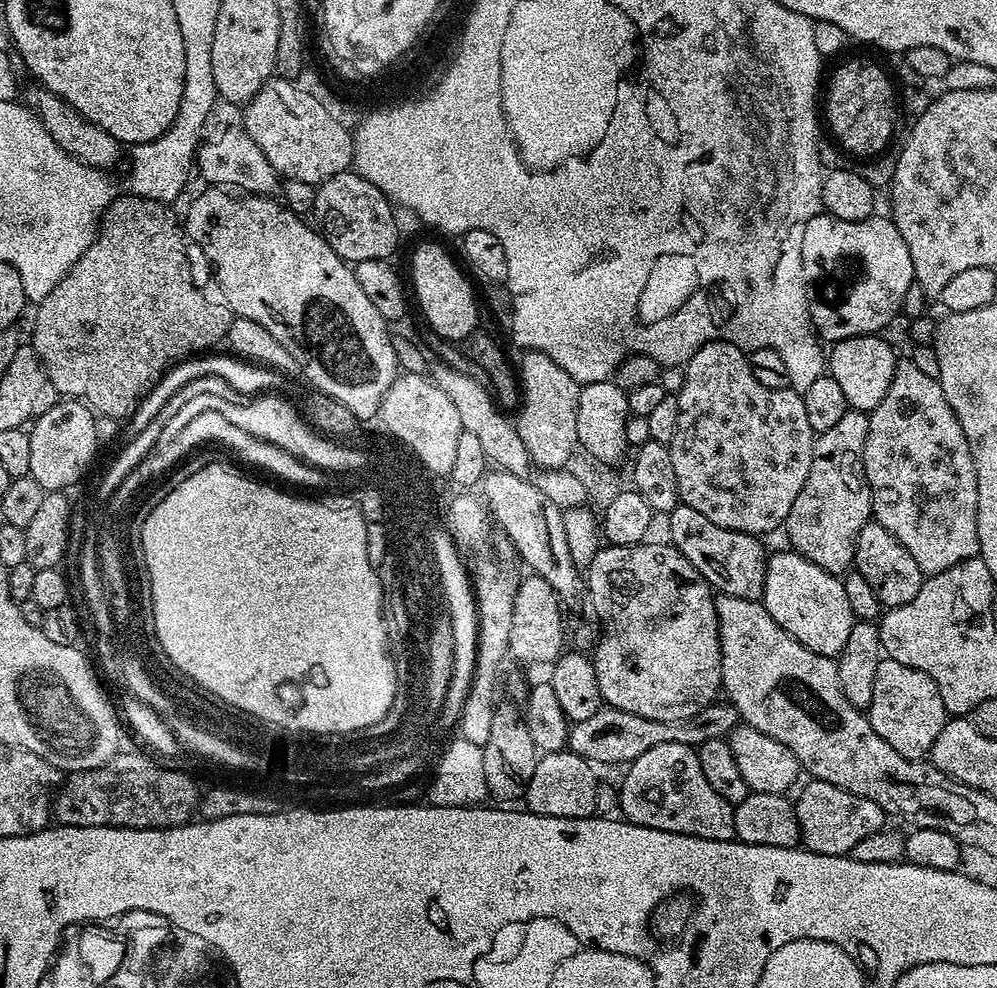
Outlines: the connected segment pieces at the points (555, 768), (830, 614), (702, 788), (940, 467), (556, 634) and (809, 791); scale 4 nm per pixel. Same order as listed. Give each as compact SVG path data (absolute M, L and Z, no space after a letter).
M570 751L546 752L537 759L534 774L528 780L523 803L537 816L561 816L587 820L596 811L597 769L589 761Z
M795 550L788 552L776 552L767 557L764 570L764 595L762 603L764 609L786 630L786 634L793 636L802 646L806 646L819 656L839 657L846 646L846 638L850 638L850 630L854 623L850 598L846 598L843 579L839 575L822 570L814 562L810 562L805 556L801 556Z
M668 740L646 750L646 754L656 756L656 760L668 760L668 768L664 768L668 776L660 776L659 782L650 784L655 796L652 796L652 808L648 808L648 828L703 840L736 840L734 805L706 782L706 774L702 774L702 766L698 766L695 747Z
M910 358L897 363L890 390L886 390L886 398L878 402L868 417L863 457L864 476L872 491L875 523L886 526L886 530L890 530L890 534L894 534L894 538L898 538L898 542L910 550L910 558L918 562L921 570L926 574L941 572L958 562L973 559L979 553L976 521L978 474L970 442L966 442L966 434L962 434L962 426L954 410L950 402L946 402L940 381L922 374L922 370L918 370Z
M528 574L521 579L514 595L513 625L509 640L509 653L517 661L520 659L524 664L548 666L560 659L566 648L566 632L564 636L564 620L560 617L560 607L560 597L541 576Z
M809 779L807 781L808 785L800 792L800 797L795 797L794 803L796 806L796 817L798 818L798 824L800 826L800 839L802 841L803 847L809 852L817 852L823 856L847 856L852 853L854 846L858 846L858 842L862 842L862 838L866 838L870 834L881 831L885 827L884 820L886 820L886 814L884 811L877 806L874 802L870 802L870 798L862 798L861 796L855 796L850 794L846 790L842 790L838 786L834 786L830 782L822 782L821 780Z

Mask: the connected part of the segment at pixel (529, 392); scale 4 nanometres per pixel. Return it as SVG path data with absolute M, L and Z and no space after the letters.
M528 350L523 355L520 364L518 360L522 395L515 413L517 416L514 416L516 433L518 438L522 438L522 446L526 446L537 469L563 469L567 465L564 463L572 456L572 448L578 445L578 398L581 385L546 354Z

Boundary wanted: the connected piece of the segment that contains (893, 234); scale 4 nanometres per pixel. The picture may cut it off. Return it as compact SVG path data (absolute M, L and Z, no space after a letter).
M817 214L814 218L810 218L810 222L806 222L806 230L802 234L802 274L808 295L808 312L812 316L812 326L816 329L817 337L825 341L828 339L828 342L835 342L851 336L871 336L879 333L884 330L880 328L886 327L895 318L896 312L898 316L903 309L906 290L910 290L910 286L914 283L914 266L910 262L910 250L906 250L906 242L902 242L902 234L898 234L895 222L887 215L880 215L873 214L867 220L858 222L846 222L827 214Z

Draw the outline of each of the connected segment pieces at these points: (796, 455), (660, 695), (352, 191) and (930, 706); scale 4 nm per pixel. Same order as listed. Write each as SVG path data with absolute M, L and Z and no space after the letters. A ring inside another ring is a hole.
M712 340L708 344L702 345L692 355L684 372L685 382L682 383L678 395L678 426L674 429L674 438L669 447L670 458L673 459L674 478L677 479L679 499L694 510L698 510L698 514L706 514L706 518L710 518L710 522L735 532L761 534L760 532L772 532L775 528L779 529L790 514L790 506L794 506L794 498L798 498L798 490L802 490L812 465L814 433L810 421L806 419L803 395L791 387L771 388L770 386L762 386L762 382L758 382L758 378L754 378L752 361L746 355L745 349L725 340Z
M671 542L648 543L601 547L586 569L586 596L592 599L592 608L604 631L604 637L594 644L600 699L607 707L621 708L642 718L684 722L711 705L717 699L716 691L719 693L722 688L716 596L695 566Z
M355 170L334 174L315 187L316 197L311 215L316 216L315 227L324 237L324 241L334 250L334 254L338 254L352 266L367 260L391 261L393 259L392 255L395 254L396 247L400 244L400 224L396 221L395 214L392 213L393 203L383 192L379 192L365 176L359 176Z
M887 658L877 663L872 703L868 705L866 715L872 729L883 740L890 742L898 754L917 762L923 761L931 753L938 734L942 734L944 725L950 719L938 686L926 673Z

